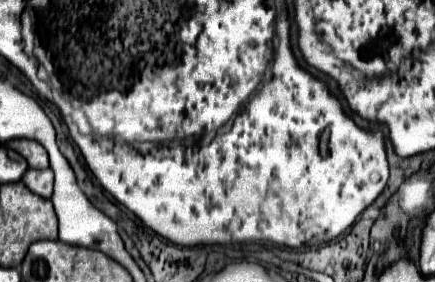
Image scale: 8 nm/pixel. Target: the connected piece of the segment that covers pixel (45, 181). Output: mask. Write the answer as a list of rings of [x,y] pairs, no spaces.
[[[50,167],[48,169],[28,169],[22,177],[22,183],[34,193],[38,193],[42,197],[50,197],[52,195],[52,183],[54,183],[52,169]]]

